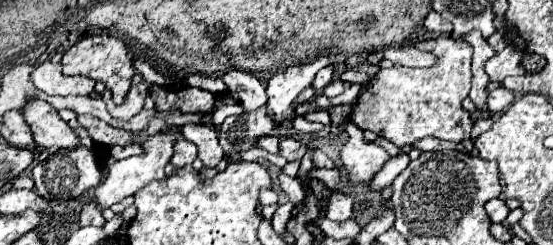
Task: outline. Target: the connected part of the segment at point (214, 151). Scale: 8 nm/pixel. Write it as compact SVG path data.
M186 125L182 127L182 135L184 139L192 141L196 147L198 147L198 157L202 159L204 167L216 167L222 157L224 157L224 151L218 143L218 135L212 127L208 125Z

